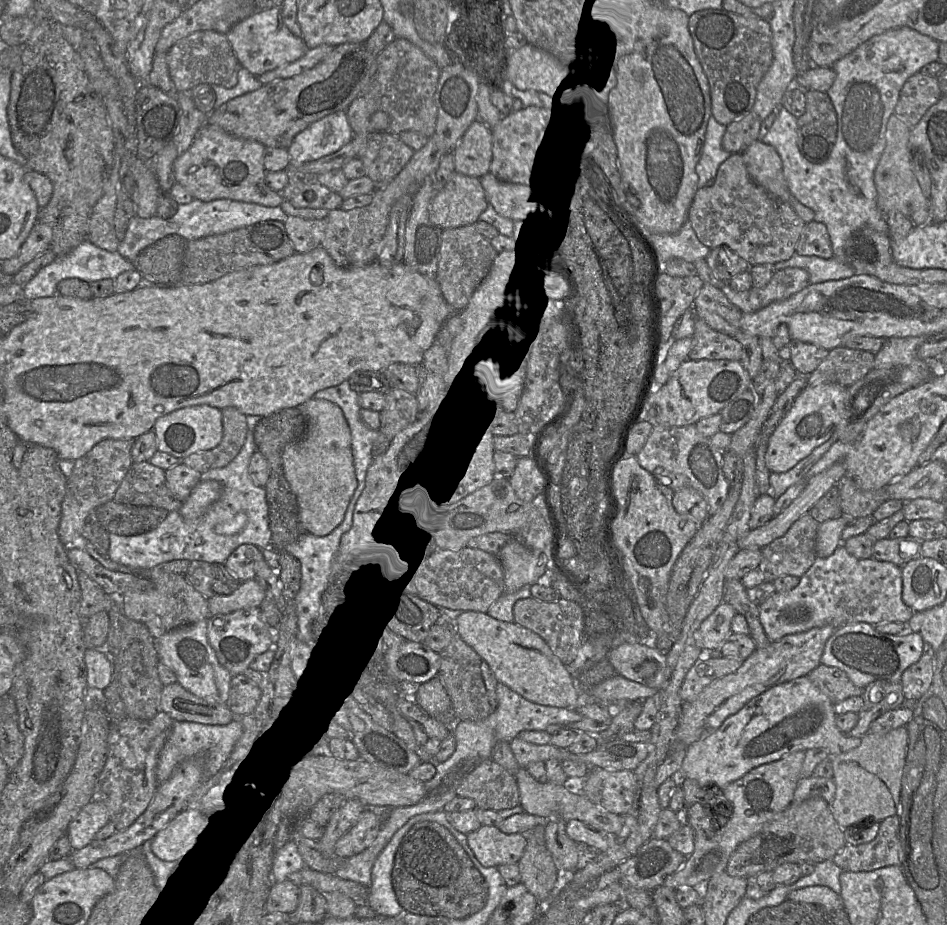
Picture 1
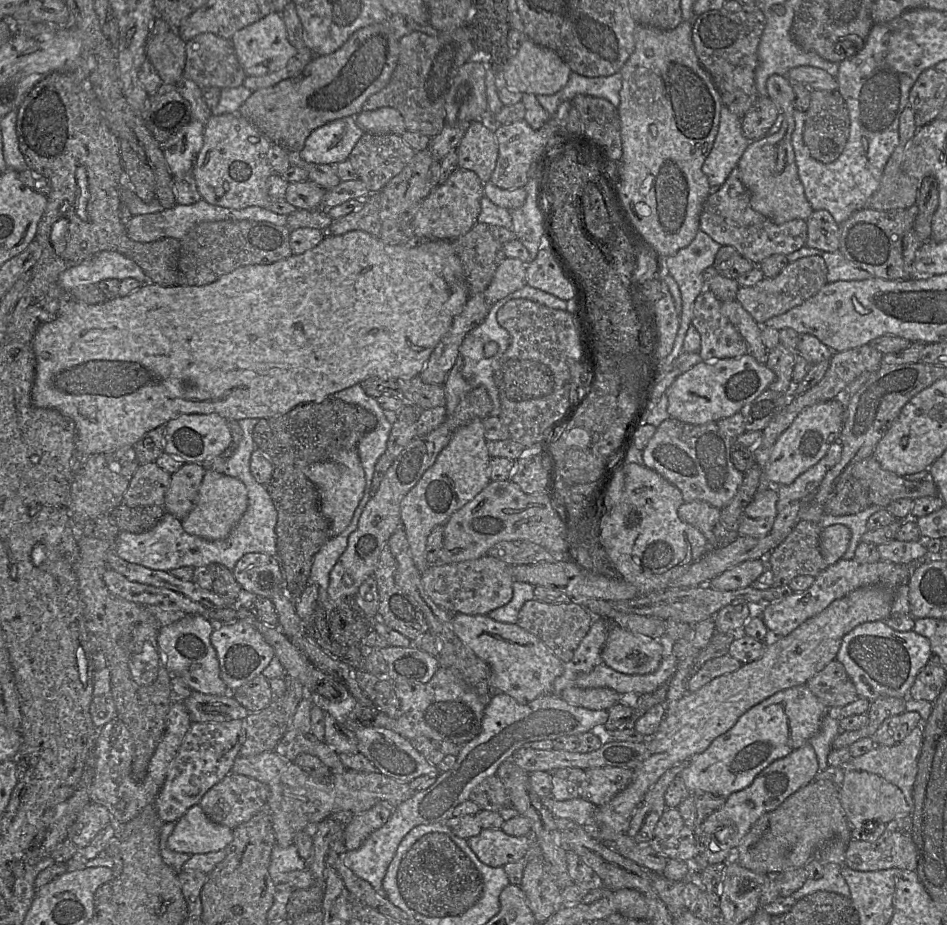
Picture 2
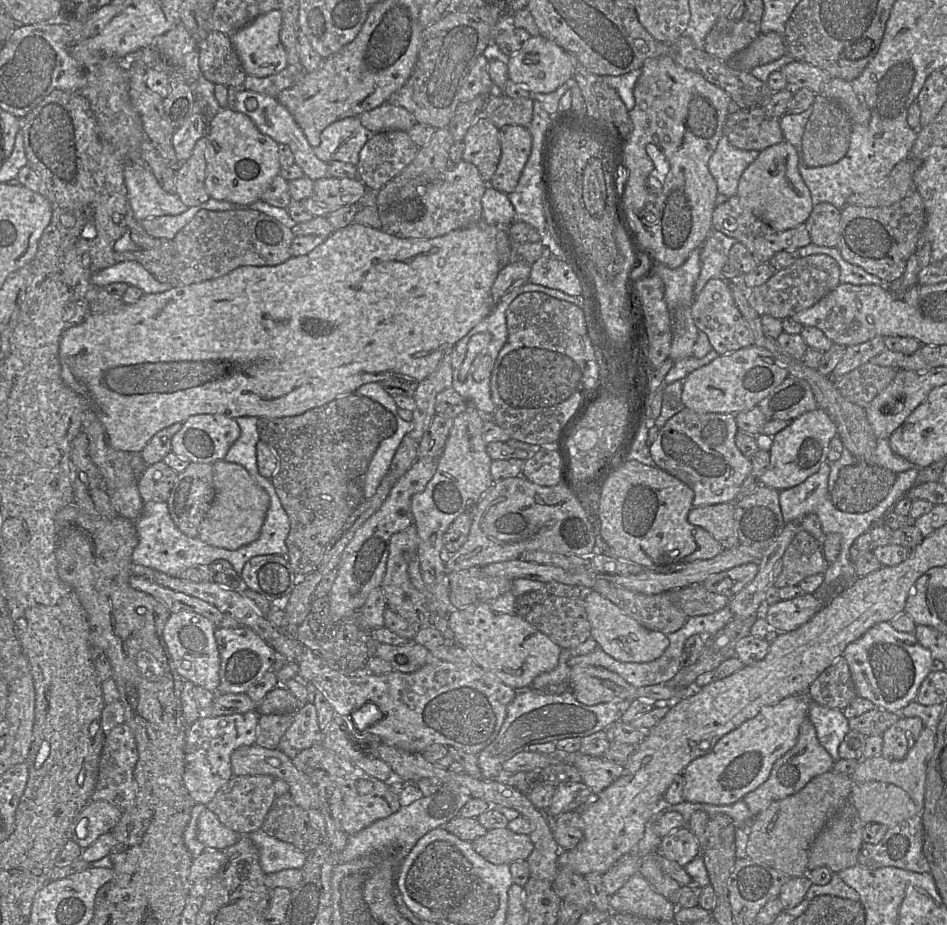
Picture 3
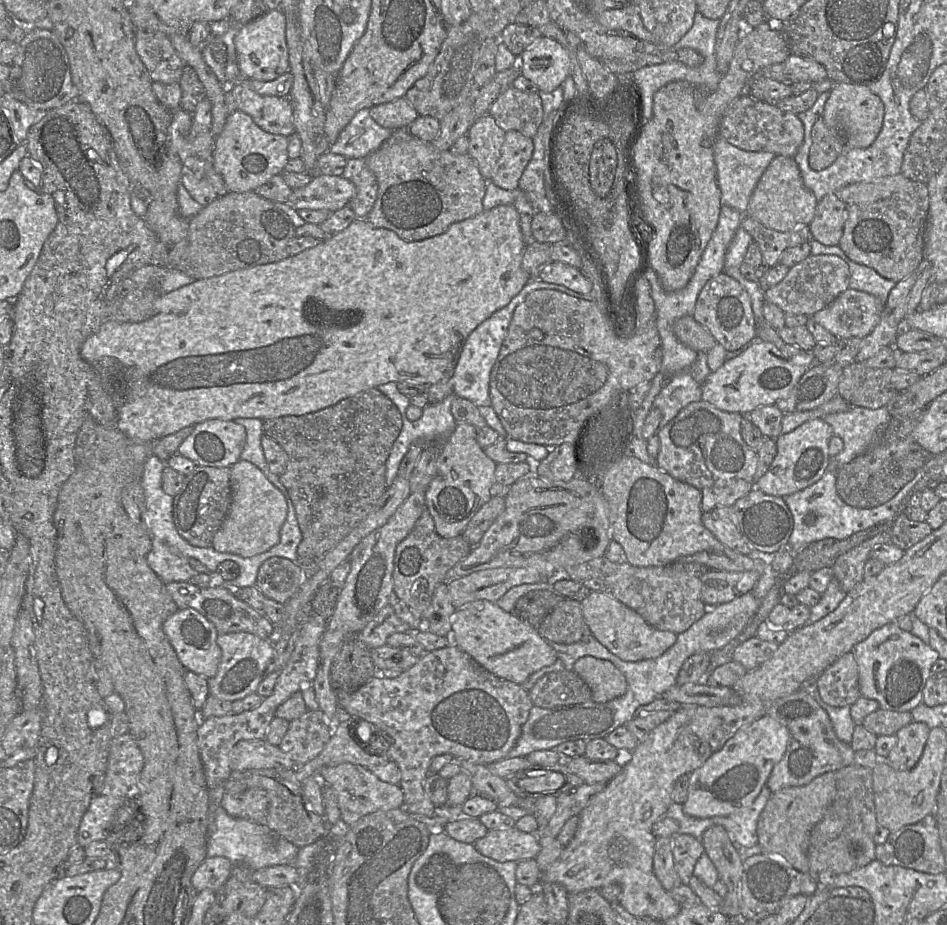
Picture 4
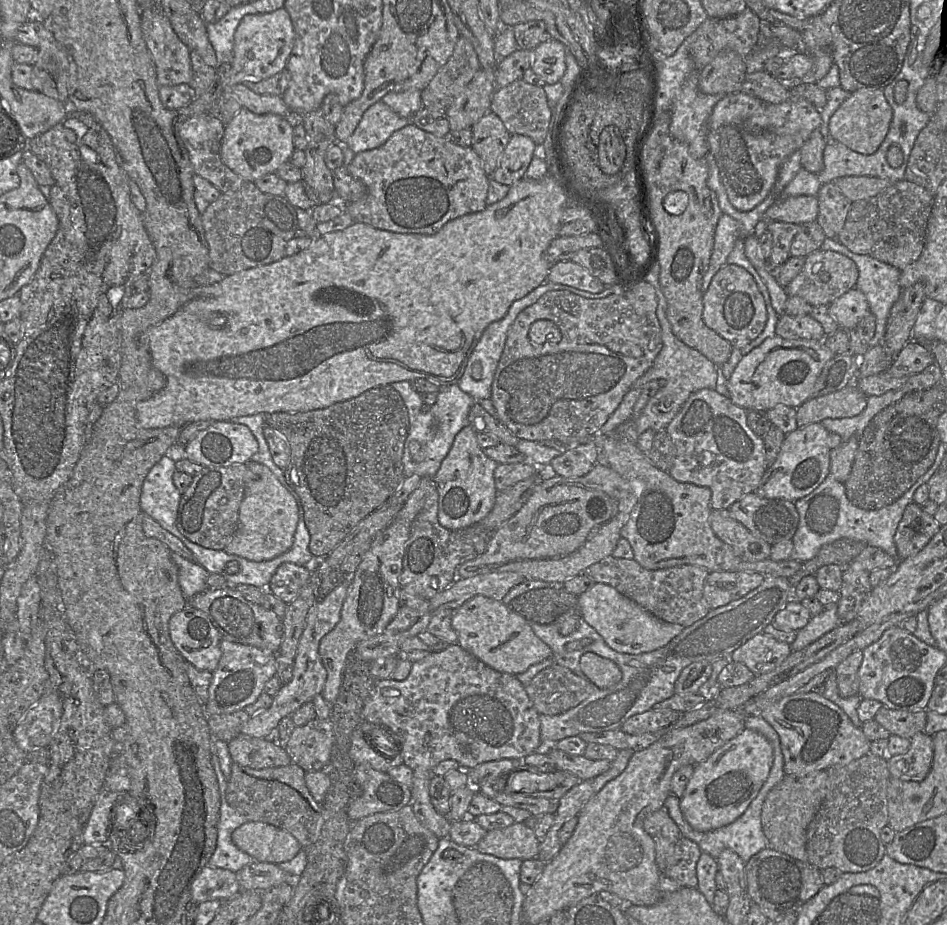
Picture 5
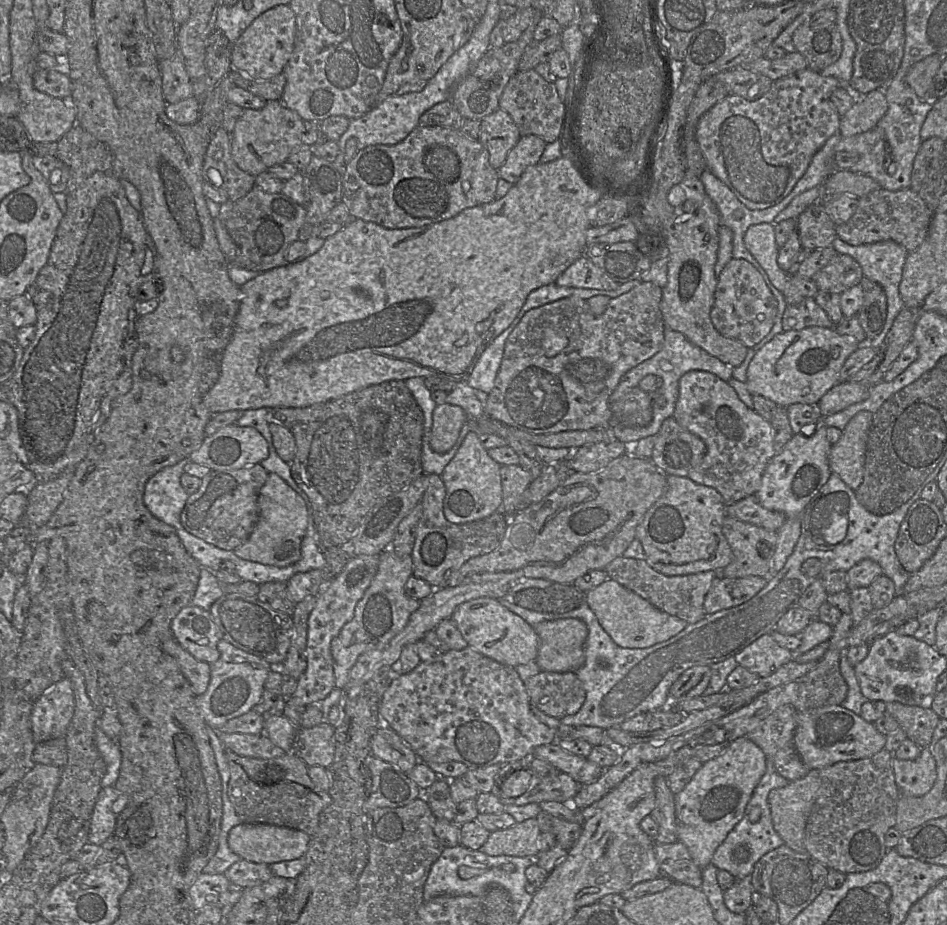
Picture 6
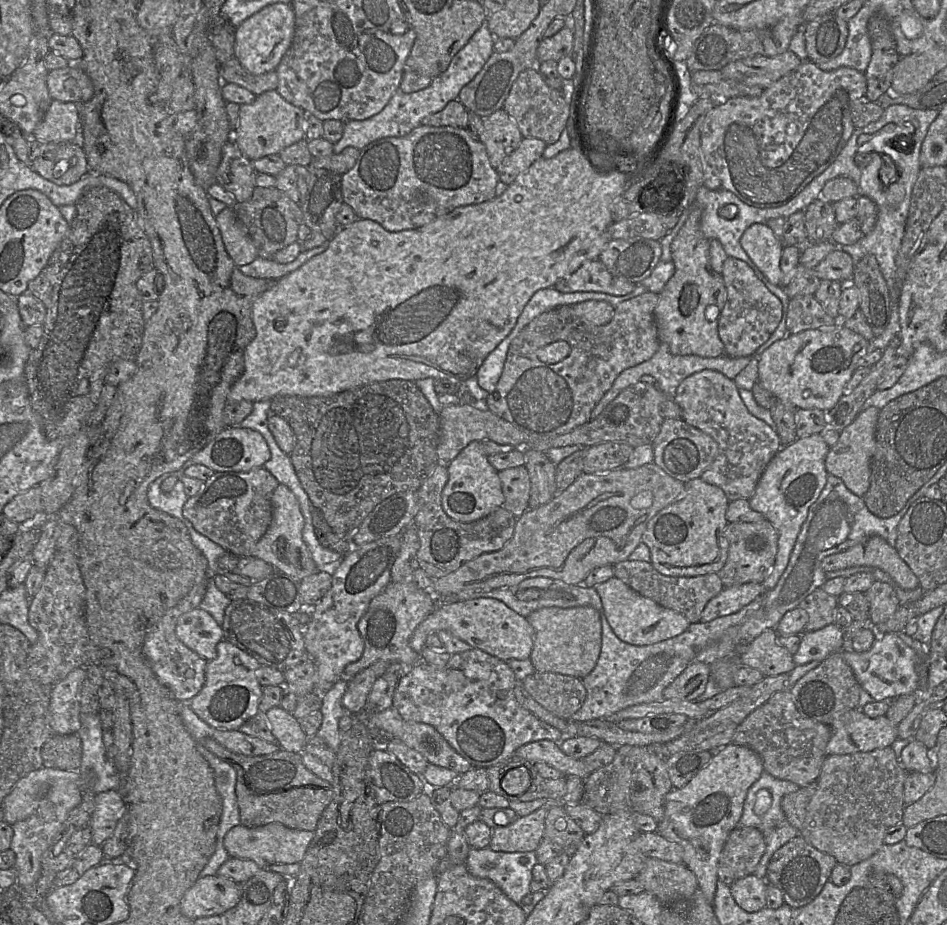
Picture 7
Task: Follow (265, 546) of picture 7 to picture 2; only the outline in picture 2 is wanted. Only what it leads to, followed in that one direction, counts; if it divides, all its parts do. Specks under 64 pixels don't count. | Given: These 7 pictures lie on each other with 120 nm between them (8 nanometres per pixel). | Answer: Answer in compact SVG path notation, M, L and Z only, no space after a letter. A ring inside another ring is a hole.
M207 468L199 490L195 507L181 520L183 529L208 540L220 540L228 536L240 521L248 506L245 484L232 476Z

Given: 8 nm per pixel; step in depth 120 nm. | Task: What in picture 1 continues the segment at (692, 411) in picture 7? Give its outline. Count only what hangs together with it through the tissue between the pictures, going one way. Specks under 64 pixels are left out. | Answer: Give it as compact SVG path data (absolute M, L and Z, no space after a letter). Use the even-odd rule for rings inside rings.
M655 425L645 445L636 457L642 468L650 472L661 484L670 487L673 491L689 487L702 493L708 504L708 514L712 516L721 508L730 490L730 484L723 473L724 453L725 451L721 451L712 444L709 437L699 433L695 425Z

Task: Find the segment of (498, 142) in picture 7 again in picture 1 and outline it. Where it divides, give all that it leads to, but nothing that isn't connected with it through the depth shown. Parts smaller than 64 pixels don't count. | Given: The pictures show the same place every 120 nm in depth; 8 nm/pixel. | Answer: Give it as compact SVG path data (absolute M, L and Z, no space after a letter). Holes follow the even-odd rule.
M475 120L453 150L455 172L482 178L490 172L493 152L492 128Z

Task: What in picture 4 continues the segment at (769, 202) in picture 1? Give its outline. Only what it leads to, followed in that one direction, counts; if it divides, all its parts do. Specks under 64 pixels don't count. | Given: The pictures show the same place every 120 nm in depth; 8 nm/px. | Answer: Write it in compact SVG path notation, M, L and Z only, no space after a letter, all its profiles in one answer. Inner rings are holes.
M747 214L742 215L740 228L749 233L762 253L763 265L772 267L779 263L782 252L799 244L810 242L812 235L809 226L801 226L788 232L767 228Z

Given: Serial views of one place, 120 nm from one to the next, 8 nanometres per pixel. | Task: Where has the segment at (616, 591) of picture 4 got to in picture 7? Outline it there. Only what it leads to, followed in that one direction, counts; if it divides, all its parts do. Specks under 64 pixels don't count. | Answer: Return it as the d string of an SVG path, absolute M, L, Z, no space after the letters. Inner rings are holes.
M625 560L615 564L613 571L614 577L631 589L664 608L684 615L690 623L701 622L701 615L707 603L725 588L717 573L695 577L672 577L659 573L651 562Z

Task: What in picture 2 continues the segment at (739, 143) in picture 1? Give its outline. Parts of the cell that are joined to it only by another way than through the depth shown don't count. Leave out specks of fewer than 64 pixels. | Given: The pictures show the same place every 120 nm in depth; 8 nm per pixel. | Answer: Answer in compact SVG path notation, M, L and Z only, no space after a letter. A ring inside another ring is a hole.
M760 96L748 112L741 117L743 135L749 141L765 137L778 115L776 104L767 96Z

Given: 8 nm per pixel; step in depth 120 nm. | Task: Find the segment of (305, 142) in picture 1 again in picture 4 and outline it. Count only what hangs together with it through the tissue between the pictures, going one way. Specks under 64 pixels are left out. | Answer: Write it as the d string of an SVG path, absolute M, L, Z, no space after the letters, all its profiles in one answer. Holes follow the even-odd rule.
M370 109L358 111L340 132L329 151L345 158L366 159L378 149L393 133L393 130L380 126L371 116Z

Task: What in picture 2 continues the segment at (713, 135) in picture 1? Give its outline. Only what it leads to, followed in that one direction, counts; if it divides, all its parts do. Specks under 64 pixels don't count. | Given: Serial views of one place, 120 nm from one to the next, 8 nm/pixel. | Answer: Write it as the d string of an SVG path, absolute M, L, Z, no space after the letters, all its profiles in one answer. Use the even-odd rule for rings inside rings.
M723 106L713 147L701 168L702 172L707 176L711 193L717 191L726 181L732 170L737 167L742 154L750 142L751 141L745 138L742 133L741 118L730 112L727 107Z

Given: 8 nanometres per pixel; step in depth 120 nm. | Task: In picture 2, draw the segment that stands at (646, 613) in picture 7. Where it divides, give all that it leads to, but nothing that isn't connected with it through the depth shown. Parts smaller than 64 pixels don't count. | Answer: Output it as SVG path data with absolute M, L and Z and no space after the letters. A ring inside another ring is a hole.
M612 624L606 642L602 648L602 662L613 670L623 674L644 675L655 672L662 659L662 645L651 638L639 637L634 633Z

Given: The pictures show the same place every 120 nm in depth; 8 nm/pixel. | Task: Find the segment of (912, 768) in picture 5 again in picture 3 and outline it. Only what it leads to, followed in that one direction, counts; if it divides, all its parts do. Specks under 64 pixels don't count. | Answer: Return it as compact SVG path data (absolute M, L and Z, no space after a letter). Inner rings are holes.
M901 716L882 734L882 755L889 760L904 759L923 728L924 725L920 718Z

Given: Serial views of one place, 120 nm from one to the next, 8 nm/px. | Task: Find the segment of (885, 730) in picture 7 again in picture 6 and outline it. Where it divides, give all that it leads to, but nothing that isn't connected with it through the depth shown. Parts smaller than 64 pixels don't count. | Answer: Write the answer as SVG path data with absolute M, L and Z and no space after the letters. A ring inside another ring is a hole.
M829 705L799 713L794 744L801 760L811 770L870 757L885 747L886 739L874 723L864 720L861 715L842 705Z

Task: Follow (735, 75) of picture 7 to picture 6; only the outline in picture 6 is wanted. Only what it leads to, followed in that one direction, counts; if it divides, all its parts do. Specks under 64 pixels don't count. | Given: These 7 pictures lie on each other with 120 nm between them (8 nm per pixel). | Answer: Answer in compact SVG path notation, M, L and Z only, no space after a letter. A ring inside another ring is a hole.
M797 51L786 53L783 57L769 60L763 56L745 66L748 70L762 74L772 81L803 70L807 67L805 58Z

